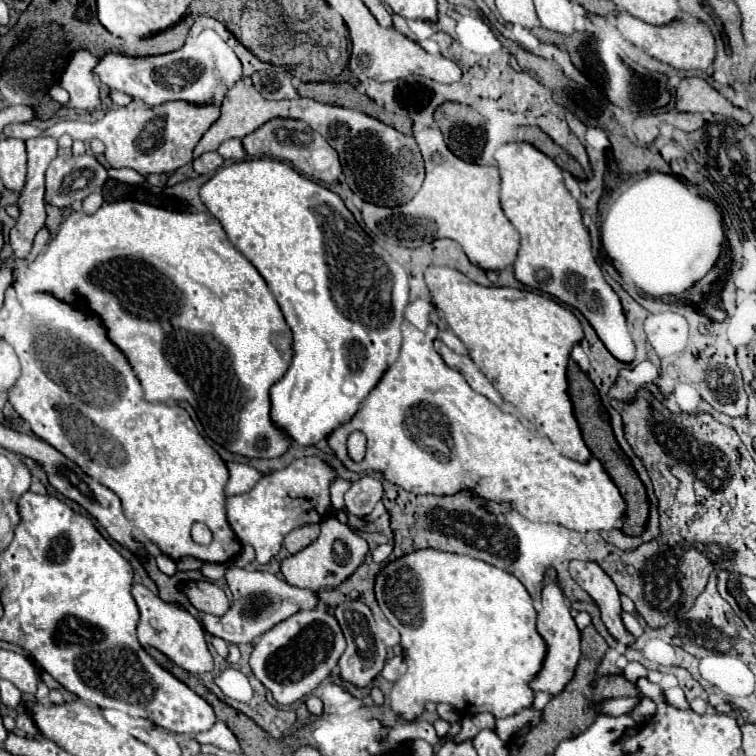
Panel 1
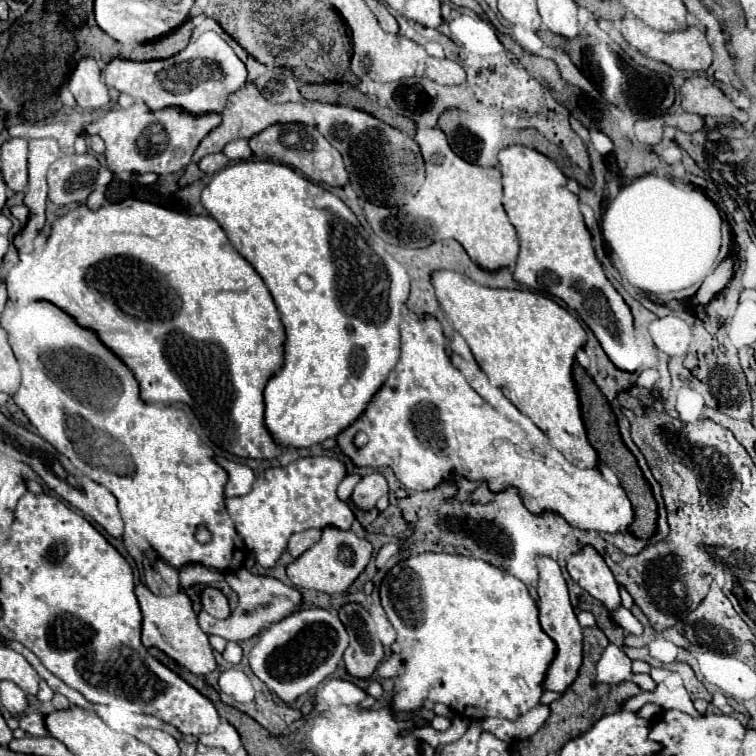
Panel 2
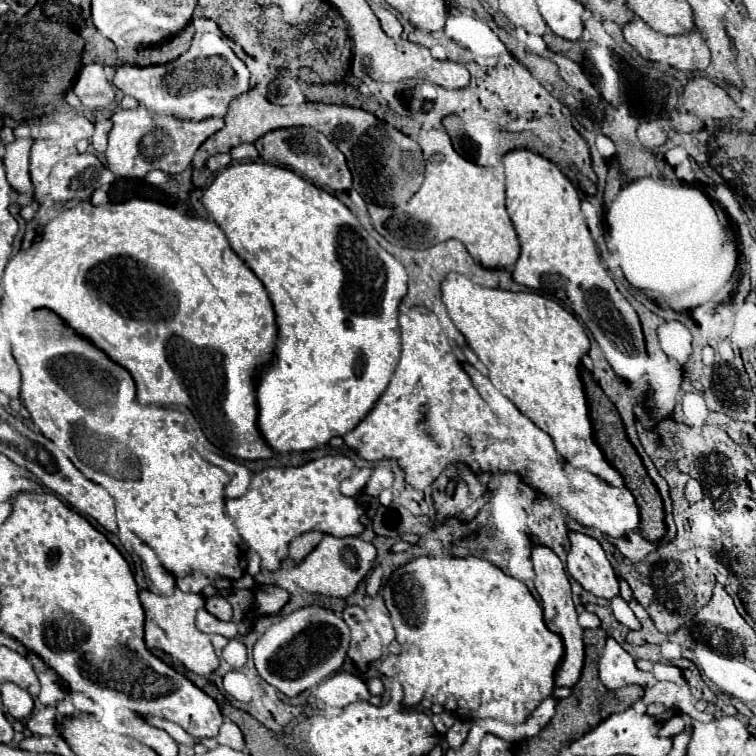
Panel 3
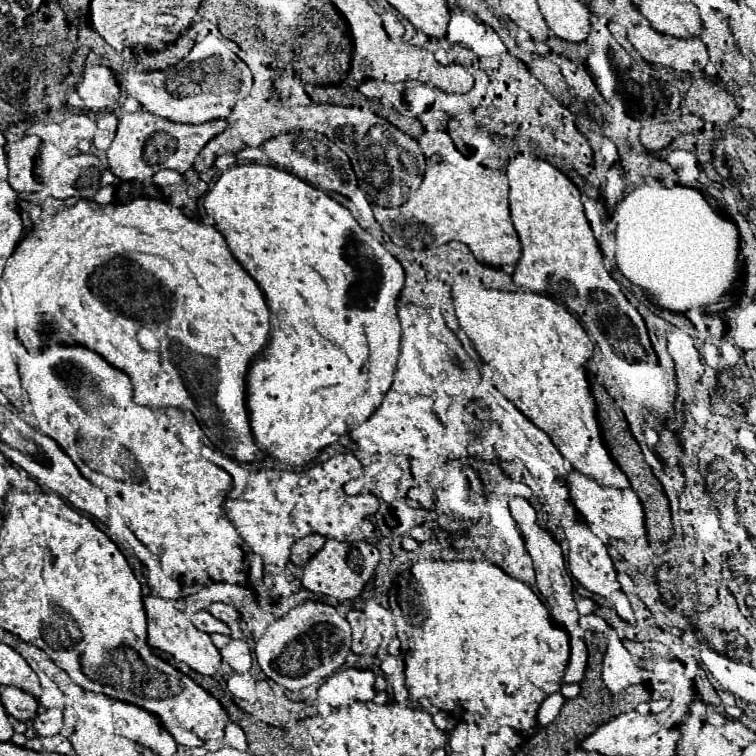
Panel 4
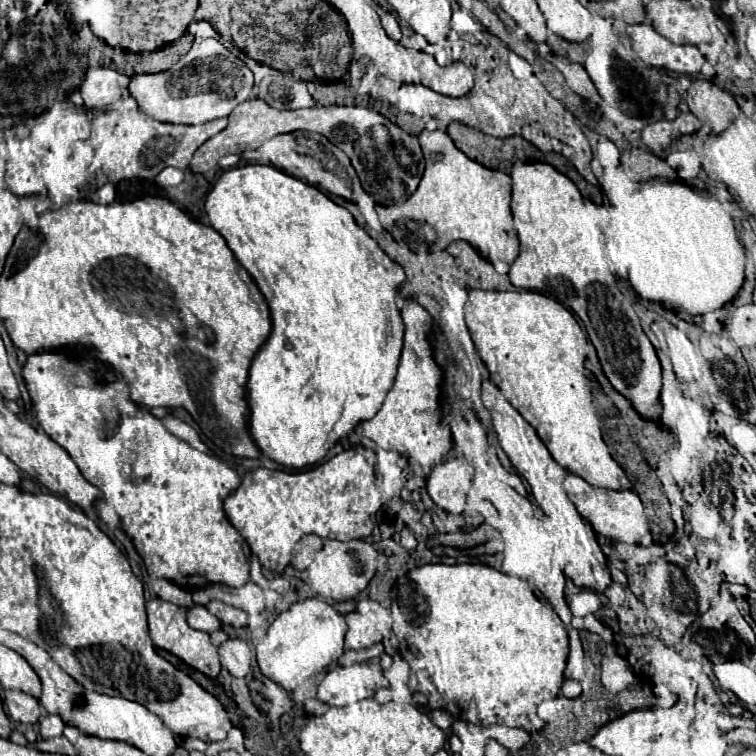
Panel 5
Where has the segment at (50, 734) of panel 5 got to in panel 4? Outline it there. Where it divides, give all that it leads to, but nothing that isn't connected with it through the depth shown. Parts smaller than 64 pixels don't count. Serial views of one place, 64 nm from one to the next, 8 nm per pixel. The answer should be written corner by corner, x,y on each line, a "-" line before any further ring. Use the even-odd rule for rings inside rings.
42,710
34,720
34,730
40,736
54,736
62,730
62,714
58,710

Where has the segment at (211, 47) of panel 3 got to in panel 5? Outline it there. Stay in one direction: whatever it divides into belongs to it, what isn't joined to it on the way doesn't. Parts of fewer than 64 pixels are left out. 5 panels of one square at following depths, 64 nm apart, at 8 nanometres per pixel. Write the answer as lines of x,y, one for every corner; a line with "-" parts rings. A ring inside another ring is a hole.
208,38
194,44
190,50
190,62
184,68
150,76
132,76
128,90
138,108
152,120
168,124
206,124
230,116
238,104
250,98
252,84
252,72
230,52
228,44

